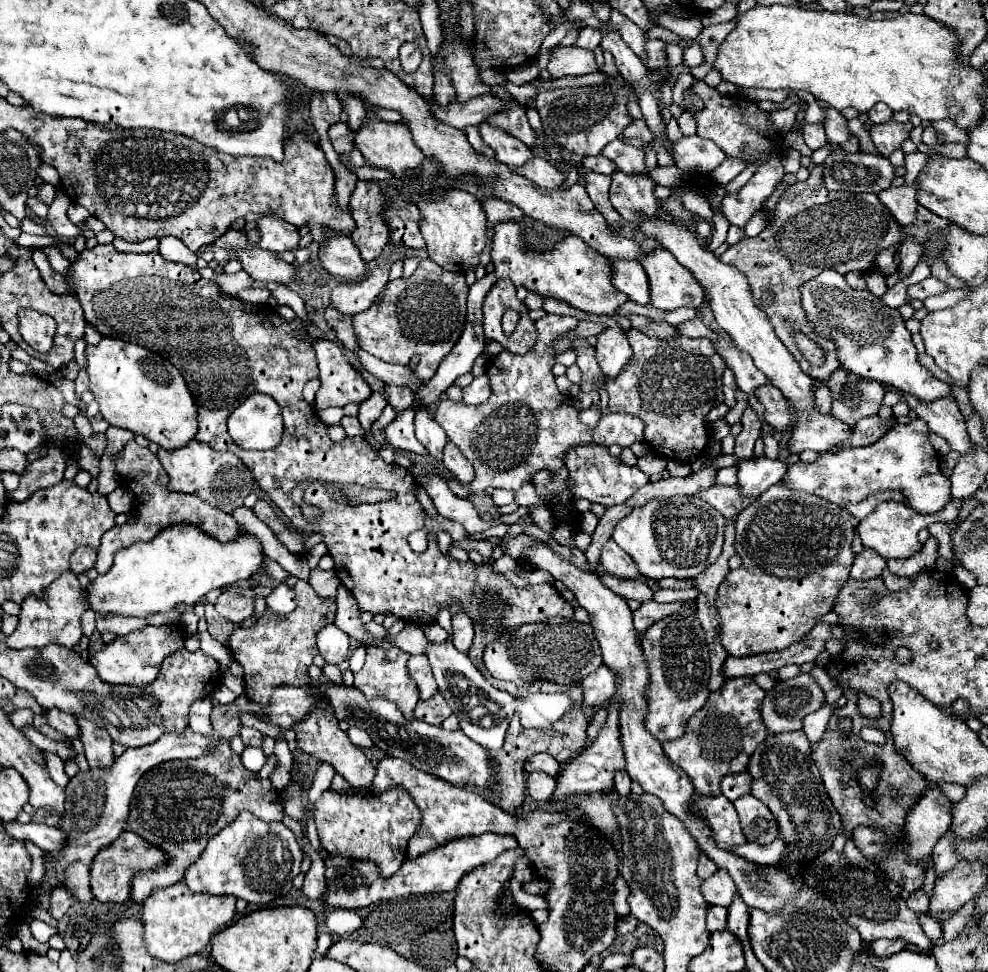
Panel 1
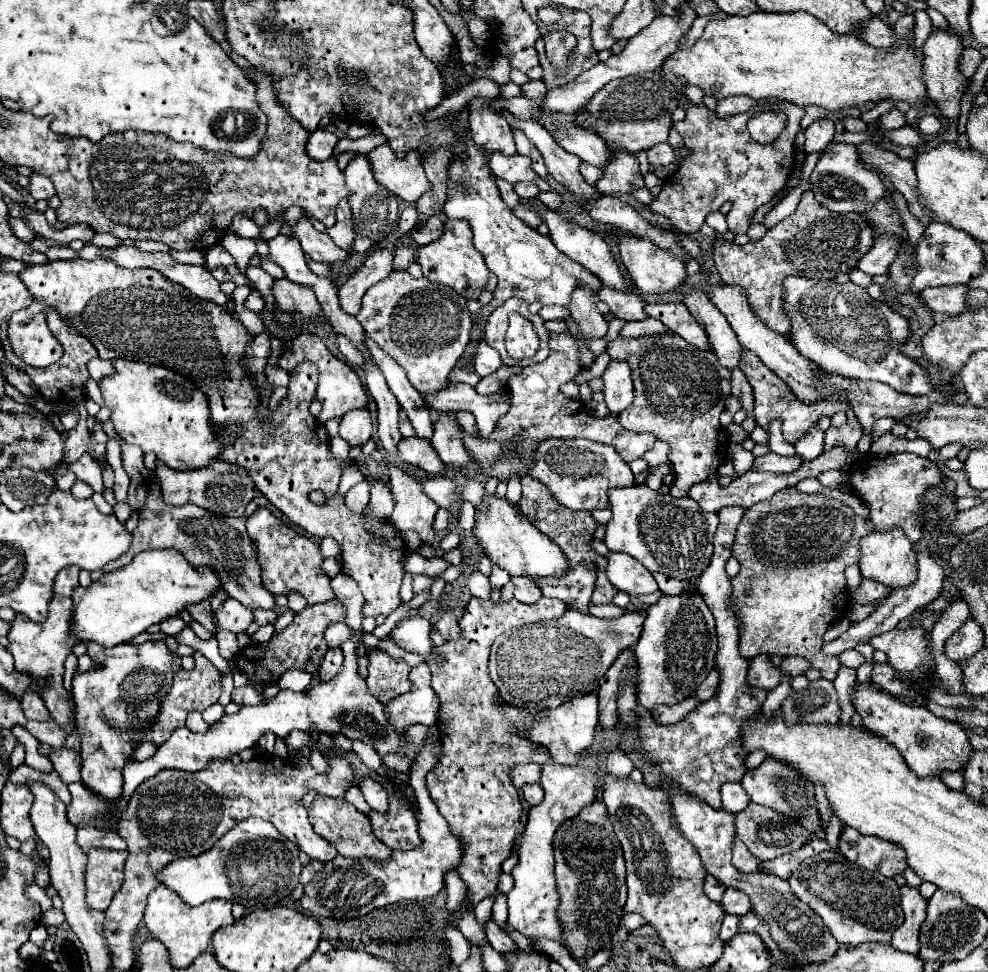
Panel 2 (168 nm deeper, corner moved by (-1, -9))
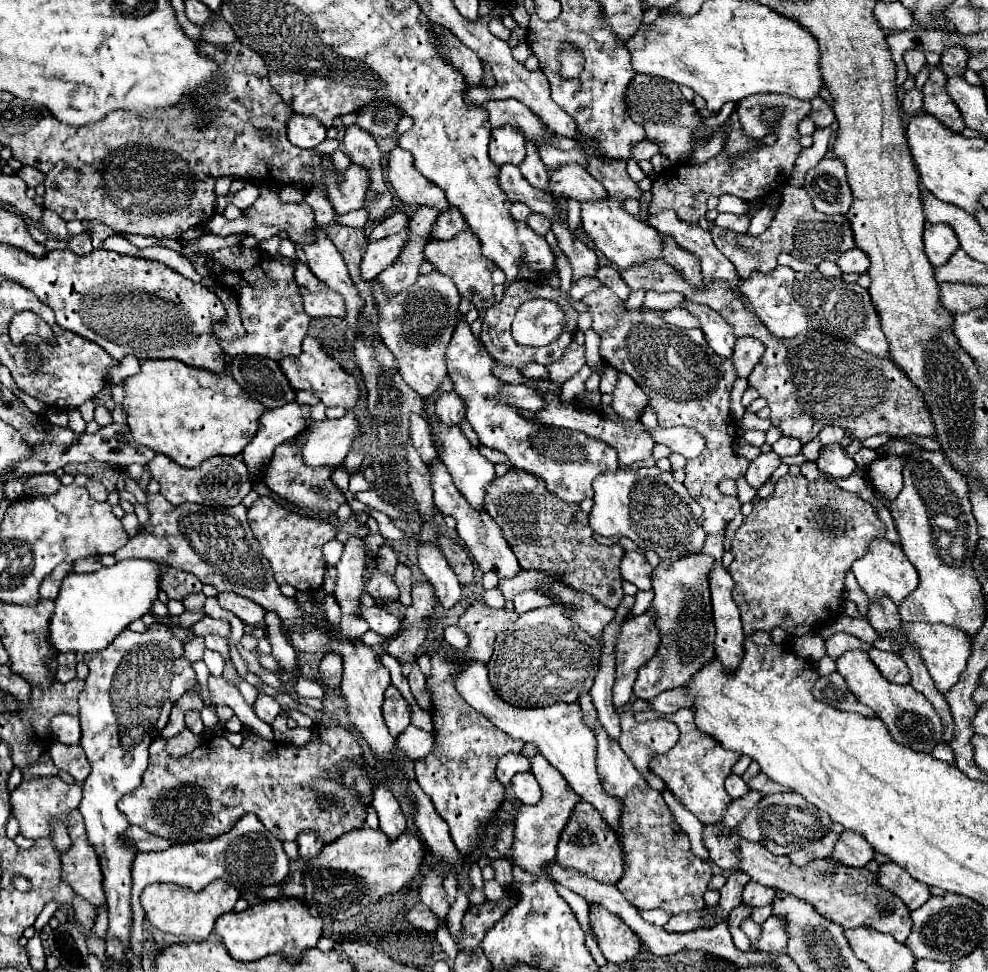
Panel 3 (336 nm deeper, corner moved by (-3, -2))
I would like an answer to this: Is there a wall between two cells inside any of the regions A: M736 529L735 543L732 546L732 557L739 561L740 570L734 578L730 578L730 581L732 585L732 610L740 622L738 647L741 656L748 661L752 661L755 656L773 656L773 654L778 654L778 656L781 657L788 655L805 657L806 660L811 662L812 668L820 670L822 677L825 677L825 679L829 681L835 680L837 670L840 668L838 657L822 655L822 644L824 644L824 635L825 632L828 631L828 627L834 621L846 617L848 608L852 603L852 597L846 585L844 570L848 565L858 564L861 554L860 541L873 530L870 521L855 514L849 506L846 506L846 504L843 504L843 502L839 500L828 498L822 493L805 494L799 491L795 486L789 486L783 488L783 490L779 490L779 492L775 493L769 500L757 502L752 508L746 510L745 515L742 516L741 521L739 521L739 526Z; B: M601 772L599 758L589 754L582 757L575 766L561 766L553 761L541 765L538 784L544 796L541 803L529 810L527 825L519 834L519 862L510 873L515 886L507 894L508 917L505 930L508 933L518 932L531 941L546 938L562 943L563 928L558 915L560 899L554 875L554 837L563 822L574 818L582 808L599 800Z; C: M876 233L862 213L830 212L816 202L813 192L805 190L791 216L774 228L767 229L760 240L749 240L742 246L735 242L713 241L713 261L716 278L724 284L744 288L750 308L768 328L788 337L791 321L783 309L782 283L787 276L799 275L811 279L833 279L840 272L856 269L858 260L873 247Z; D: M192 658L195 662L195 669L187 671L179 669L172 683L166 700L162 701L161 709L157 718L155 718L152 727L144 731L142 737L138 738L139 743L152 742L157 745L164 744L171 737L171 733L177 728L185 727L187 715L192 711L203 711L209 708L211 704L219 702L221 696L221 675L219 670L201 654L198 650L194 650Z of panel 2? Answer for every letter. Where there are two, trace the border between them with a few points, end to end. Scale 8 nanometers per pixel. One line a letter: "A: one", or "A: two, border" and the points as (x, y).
A: one
B: one
C: one
D: one

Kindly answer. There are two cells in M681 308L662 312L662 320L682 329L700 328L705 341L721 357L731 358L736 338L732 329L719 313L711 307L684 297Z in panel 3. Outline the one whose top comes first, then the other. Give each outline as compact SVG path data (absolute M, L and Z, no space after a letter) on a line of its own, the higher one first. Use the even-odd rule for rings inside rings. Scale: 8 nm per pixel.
M689 297L684 298L681 308L686 309L692 318L699 320L700 331L709 347L721 357L731 358L736 338L728 323L711 307L692 301Z
M679 307L662 312L662 320L668 325L682 329L700 328L699 320L692 318L686 309Z

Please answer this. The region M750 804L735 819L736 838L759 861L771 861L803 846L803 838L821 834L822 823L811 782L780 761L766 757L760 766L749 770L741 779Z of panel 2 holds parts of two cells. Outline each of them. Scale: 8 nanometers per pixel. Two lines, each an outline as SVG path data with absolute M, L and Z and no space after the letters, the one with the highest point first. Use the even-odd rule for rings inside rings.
M766 757L760 766L749 770L741 779L743 789L750 797L751 802L769 807L789 819L798 820L808 831L819 835L822 831L822 823L818 813L818 805L815 800L815 788L811 782L798 772L780 761Z
M750 802L745 810L738 812L735 819L736 838L741 840L745 847L759 861L771 861L803 846L803 838L815 837L815 832L808 831L798 820L789 819L769 807Z

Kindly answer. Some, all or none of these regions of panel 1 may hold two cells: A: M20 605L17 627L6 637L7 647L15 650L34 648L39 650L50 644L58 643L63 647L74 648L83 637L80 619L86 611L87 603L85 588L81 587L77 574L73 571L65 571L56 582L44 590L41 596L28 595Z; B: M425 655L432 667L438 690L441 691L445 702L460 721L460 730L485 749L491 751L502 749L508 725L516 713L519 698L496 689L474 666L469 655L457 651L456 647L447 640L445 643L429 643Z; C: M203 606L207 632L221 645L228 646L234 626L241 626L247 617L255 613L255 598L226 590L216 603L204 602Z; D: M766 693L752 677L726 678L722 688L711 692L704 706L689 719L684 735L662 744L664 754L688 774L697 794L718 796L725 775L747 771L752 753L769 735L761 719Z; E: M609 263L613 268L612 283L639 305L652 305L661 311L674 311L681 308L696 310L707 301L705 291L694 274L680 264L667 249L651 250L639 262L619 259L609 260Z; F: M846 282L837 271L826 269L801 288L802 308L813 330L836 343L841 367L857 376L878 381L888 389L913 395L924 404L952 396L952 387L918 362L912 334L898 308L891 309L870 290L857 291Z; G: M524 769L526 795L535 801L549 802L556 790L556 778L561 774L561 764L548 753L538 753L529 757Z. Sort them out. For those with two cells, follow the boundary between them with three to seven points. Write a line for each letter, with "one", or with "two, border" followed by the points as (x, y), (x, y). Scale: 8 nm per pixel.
A: one
B: one
C: two, border (213, 604), (215, 610), (234, 625)
D: one
E: two, border (639, 261), (647, 276), (651, 304)
F: one
G: two, border (526, 774), (533, 771), (541, 771), (555, 778)

